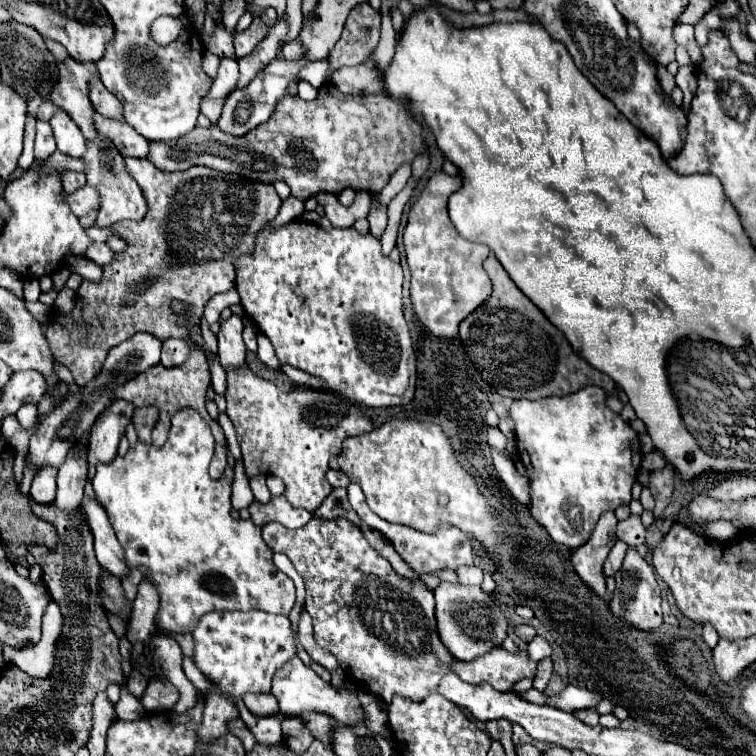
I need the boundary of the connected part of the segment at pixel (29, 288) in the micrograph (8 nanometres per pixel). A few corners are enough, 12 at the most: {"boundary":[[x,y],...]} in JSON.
{"boundary":[[27,279],[23,285],[25,301],[37,301],[41,293],[37,279]]}

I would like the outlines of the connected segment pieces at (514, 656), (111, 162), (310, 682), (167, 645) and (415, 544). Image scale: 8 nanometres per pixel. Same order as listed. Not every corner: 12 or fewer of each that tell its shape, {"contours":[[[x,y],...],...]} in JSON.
{"contours":[[[527,645],[517,653],[493,647],[469,663],[453,661],[451,671],[465,683],[489,683],[511,691],[535,677],[537,663]],[[97,135],[83,161],[101,195],[97,227],[141,221],[147,201],[123,155]],[[299,657],[273,675],[289,715],[319,711],[363,723],[357,693],[325,683]],[[165,635],[151,639],[157,675],[181,693],[171,711],[183,713],[197,703],[197,689],[181,669],[177,641]],[[357,483],[349,503],[417,573],[473,565],[469,537],[453,525],[435,533],[375,515]]]}

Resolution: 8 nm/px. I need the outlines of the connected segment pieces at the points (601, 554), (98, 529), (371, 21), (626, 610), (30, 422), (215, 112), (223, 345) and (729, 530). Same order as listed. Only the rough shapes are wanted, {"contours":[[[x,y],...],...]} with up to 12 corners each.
{"contours":[[[615,513],[601,515],[589,543],[571,565],[601,599],[607,597],[603,561],[617,541]],[[97,501],[85,511],[99,565],[117,579],[129,577],[123,547]],[[369,3],[351,9],[327,55],[329,75],[361,65],[379,43],[381,15]],[[633,547],[615,575],[611,613],[655,631],[661,593],[653,567]],[[28,403],[16,413],[19,424],[31,430],[38,417],[37,405]],[[207,99],[201,103],[203,113],[211,123],[221,117],[223,99]],[[232,314],[221,323],[219,363],[237,369],[245,363],[243,321]],[[727,521],[709,523],[709,537],[717,541],[731,541],[737,533]]]}

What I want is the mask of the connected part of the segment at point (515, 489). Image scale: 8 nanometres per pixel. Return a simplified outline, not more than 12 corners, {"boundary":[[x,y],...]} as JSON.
{"boundary":[[493,449],[495,469],[521,503],[529,505],[529,481]]}

